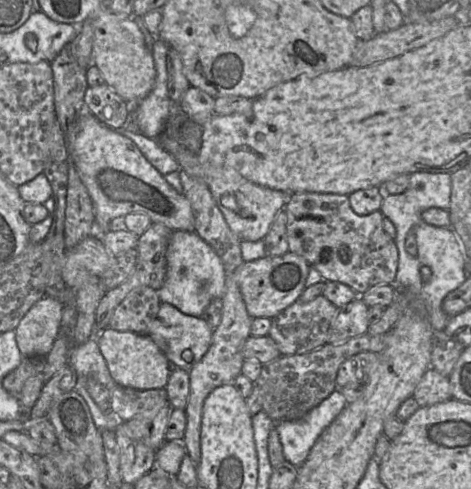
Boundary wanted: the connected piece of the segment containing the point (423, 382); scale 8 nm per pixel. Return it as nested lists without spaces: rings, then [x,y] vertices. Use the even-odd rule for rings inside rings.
[[[430,367],[415,388],[413,397],[420,407],[431,406],[452,398],[449,377]]]

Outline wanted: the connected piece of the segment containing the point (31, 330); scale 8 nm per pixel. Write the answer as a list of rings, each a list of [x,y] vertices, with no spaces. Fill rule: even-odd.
[[[55,297],[37,301],[15,329],[18,348],[25,357],[45,358],[61,333],[63,304]]]

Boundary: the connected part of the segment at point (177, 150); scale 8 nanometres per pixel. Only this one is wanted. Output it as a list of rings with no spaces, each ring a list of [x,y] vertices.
[[[159,136],[157,140],[178,161],[180,170],[208,186],[228,226],[241,241],[255,242],[266,237],[275,217],[285,208],[289,193],[255,184],[232,167],[202,163],[178,142],[167,136],[161,139]]]

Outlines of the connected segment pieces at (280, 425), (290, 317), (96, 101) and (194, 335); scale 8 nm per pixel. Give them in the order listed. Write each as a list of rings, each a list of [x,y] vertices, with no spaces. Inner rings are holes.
[[[336,389],[300,419],[276,422],[285,460],[300,467],[318,437],[347,404],[340,389]]]
[[[323,294],[309,302],[297,300],[271,319],[268,335],[276,343],[281,356],[304,354],[318,349],[328,342],[328,331],[338,312],[339,309]]]
[[[107,84],[88,87],[84,93],[84,103],[87,111],[113,129],[123,127],[132,113],[130,103]]]
[[[161,302],[158,314],[150,325],[148,336],[160,348],[173,368],[181,368],[190,372],[208,351],[212,341],[213,328],[202,317],[186,315],[173,305]],[[184,350],[191,350],[193,359],[190,362],[182,358]]]

